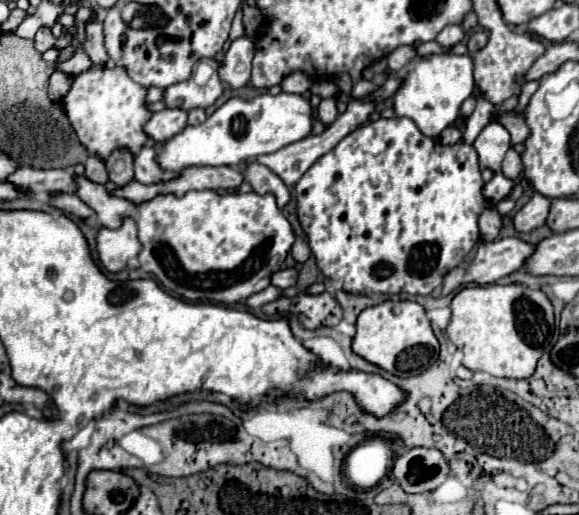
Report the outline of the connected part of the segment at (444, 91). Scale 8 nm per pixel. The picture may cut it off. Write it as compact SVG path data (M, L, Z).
M430 54L428 58L414 56L410 64L400 74L400 88L392 94L392 110L396 116L406 116L416 122L422 134L438 138L440 132L454 124L460 116L460 104L472 96L474 78L472 78L472 58L458 54Z

